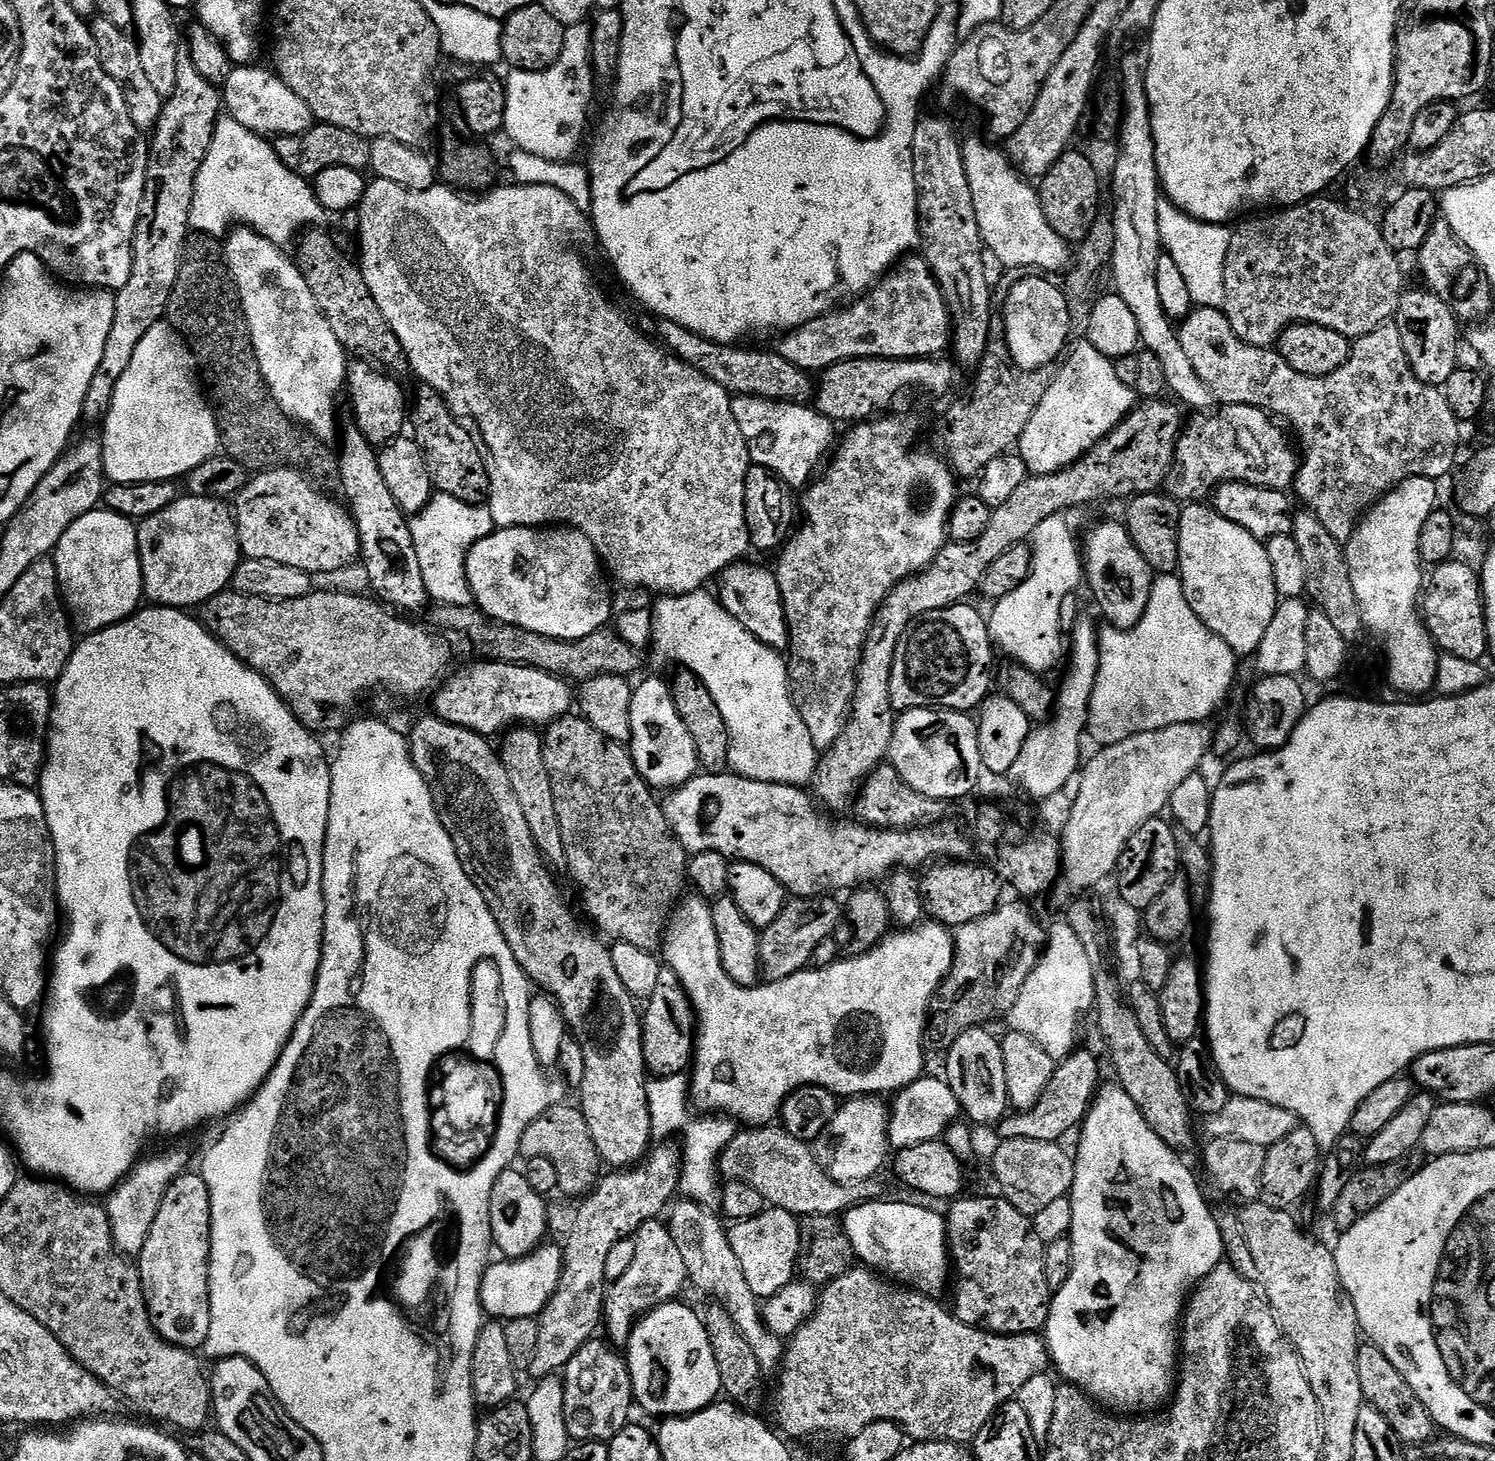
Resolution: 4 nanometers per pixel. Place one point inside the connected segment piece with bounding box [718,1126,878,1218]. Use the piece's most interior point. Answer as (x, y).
(785, 1170)

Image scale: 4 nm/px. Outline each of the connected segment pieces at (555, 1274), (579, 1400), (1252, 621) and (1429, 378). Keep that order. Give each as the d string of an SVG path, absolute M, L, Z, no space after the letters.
M548 1242L518 1260L500 1258L497 1261L497 1264L496 1261L489 1263L480 1280L480 1304L485 1313L500 1322L527 1316L539 1317L556 1292L558 1278L564 1269L563 1251Z
M603 1339L587 1340L570 1358L562 1373L564 1381L564 1413L566 1430L573 1441L603 1440L610 1442L630 1423L634 1397L632 1395L632 1375L627 1359L612 1352L613 1347Z
M1204 502L1181 507L1178 542L1178 575L1190 609L1237 657L1251 657L1270 627L1278 603L1274 570L1265 545Z
M1429 290L1405 291L1396 307L1394 323L1402 338L1402 350L1406 350L1408 365L1422 384L1443 386L1458 368L1455 360L1455 346L1462 340L1461 325L1450 306Z

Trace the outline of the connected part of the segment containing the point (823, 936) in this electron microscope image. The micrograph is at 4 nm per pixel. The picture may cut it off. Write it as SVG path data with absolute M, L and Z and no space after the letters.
M789 899L782 914L760 932L760 971L765 981L775 982L805 971L812 964L814 950L837 935L836 927L842 924L842 904L824 899Z

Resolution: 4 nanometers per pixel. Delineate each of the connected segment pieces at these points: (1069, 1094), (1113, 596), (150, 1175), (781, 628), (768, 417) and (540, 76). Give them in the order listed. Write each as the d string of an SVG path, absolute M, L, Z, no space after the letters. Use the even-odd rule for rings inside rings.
M1072 1052L1067 1059L1059 1061L1049 1078L1044 1093L1028 1111L1017 1111L1014 1116L1005 1115L1000 1124L1000 1140L1010 1138L1030 1138L1034 1142L1050 1142L1051 1144L1063 1141L1063 1136L1073 1128L1079 1129L1084 1123L1088 1109L1101 1087L1100 1064L1092 1052ZM1008 1116L1008 1117L1007 1117Z
M1100 524L1082 540L1082 572L1086 577L1086 588L1092 591L1100 612L1107 623L1122 632L1138 626L1150 602L1154 579L1152 568L1138 554L1127 527L1120 524Z
M178 1148L147 1156L137 1161L132 1171L109 1193L106 1200L107 1216L111 1220L111 1236L114 1238L116 1249L129 1258L139 1257L158 1216L166 1190L173 1180L183 1175L189 1167L187 1152Z
M744 560L737 561L720 573L718 577L718 583L720 583L719 602L760 642L775 648L779 647L788 639L788 622L785 618L781 587L778 586L776 575L769 567L766 569L746 563L748 562Z
M733 395L732 409L734 422L738 422L738 430L742 430L742 438L748 447L751 463L768 468L789 489L803 489L817 475L820 459L824 455L827 457L833 447L833 421L827 420L808 404L787 404L784 400L764 400L760 396Z
M587 23L567 25L562 54L554 66L541 72L512 70L507 74L503 135L508 135L516 143L515 147L526 154L547 160L571 161L584 140L587 104L592 100L592 28Z

